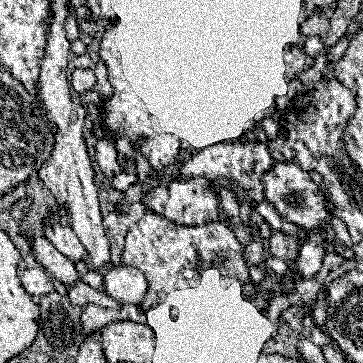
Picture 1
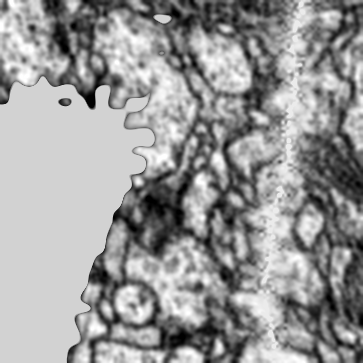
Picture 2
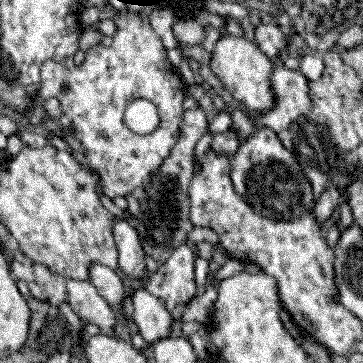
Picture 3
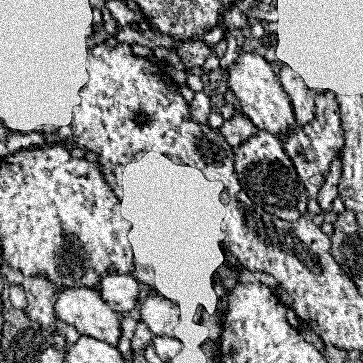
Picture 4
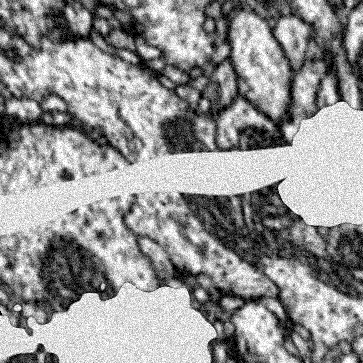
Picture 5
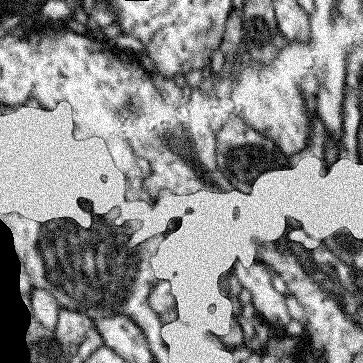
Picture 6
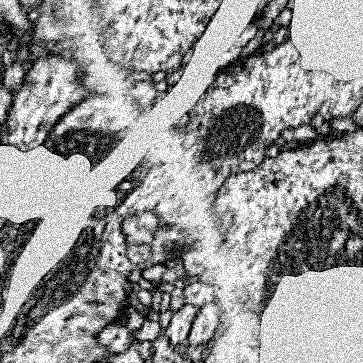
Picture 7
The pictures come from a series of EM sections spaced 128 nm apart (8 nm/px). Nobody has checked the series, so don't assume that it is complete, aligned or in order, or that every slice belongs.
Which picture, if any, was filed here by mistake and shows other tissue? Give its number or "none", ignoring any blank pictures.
none

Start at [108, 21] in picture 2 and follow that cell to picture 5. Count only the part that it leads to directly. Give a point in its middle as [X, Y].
[188, 208]

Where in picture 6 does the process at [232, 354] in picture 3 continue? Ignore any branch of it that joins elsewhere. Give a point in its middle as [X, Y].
[258, 279]

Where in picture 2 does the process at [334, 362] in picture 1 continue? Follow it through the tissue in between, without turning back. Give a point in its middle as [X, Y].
[350, 357]

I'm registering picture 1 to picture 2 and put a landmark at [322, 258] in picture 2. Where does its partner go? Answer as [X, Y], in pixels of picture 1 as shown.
[326, 270]

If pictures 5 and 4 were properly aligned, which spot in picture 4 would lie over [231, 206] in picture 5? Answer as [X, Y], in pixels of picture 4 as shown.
[224, 152]

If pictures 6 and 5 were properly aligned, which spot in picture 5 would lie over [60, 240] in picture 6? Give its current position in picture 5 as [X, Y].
[46, 274]

